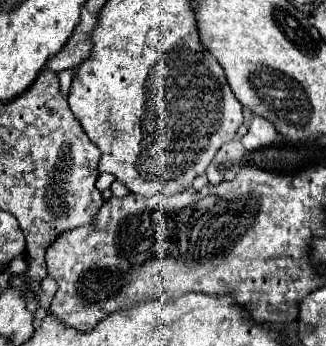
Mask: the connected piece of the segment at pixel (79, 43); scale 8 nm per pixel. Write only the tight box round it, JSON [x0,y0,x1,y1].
[42,33,92,73]

